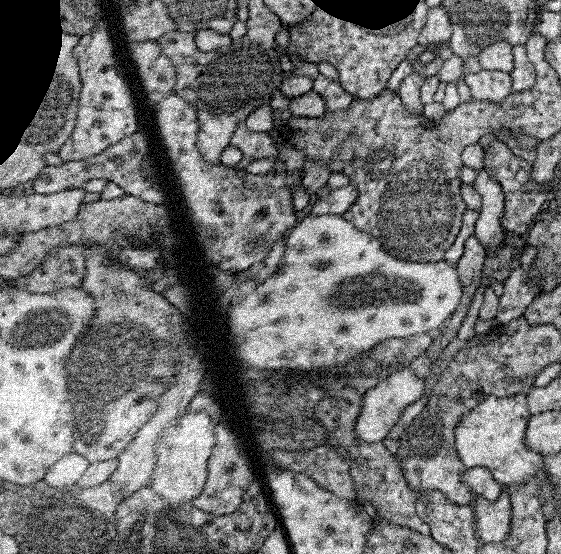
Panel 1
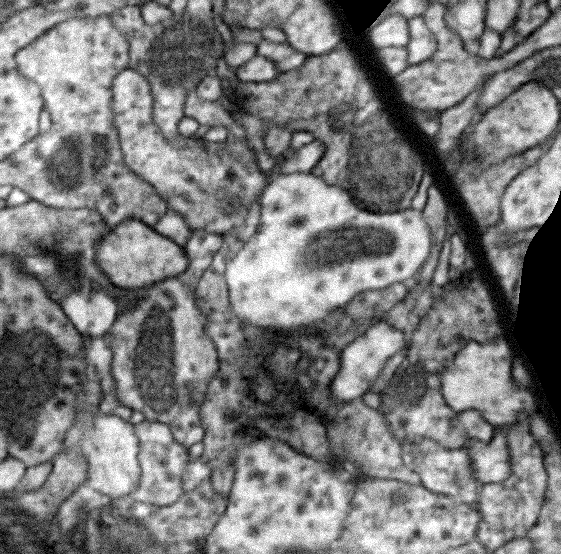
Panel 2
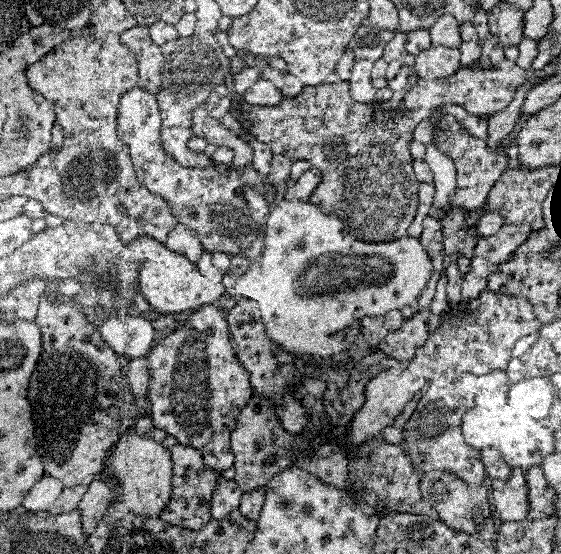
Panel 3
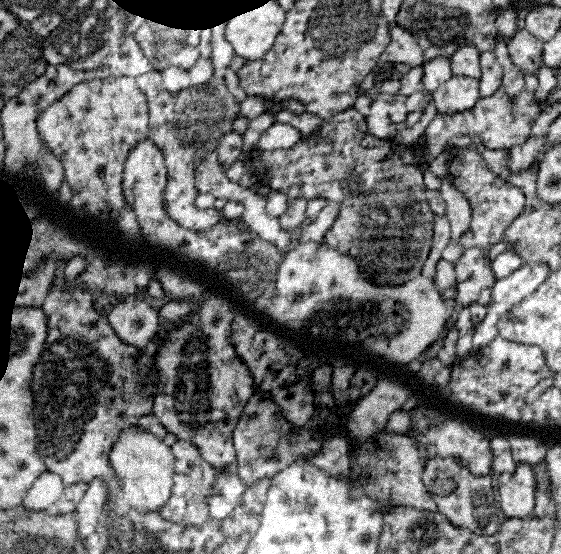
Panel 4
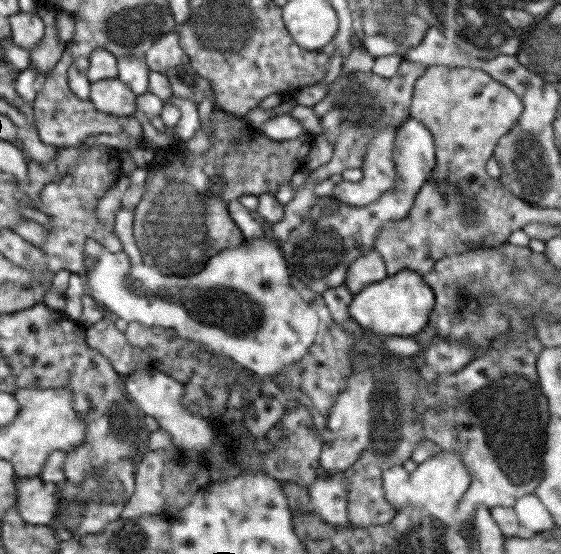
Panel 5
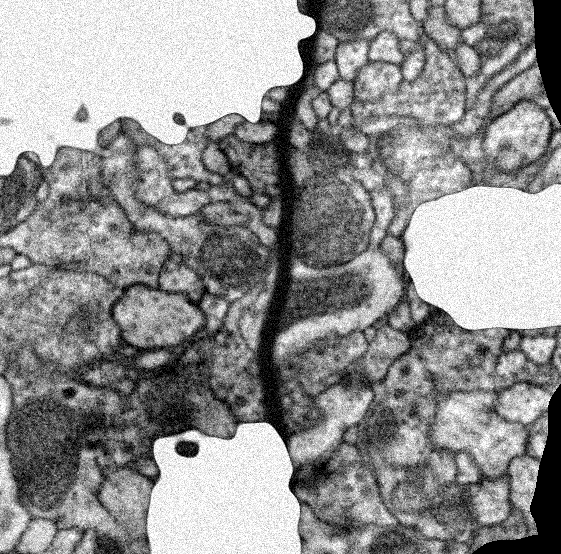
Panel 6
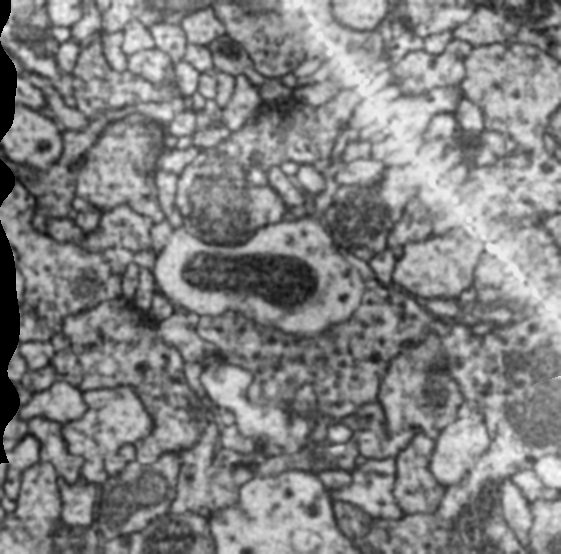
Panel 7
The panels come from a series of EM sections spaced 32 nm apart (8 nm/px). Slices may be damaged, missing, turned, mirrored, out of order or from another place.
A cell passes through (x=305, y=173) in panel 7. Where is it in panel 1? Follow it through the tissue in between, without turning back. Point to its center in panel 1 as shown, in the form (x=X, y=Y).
(x=316, y=174)

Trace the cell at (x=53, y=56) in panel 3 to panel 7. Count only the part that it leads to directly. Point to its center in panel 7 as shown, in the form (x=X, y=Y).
(x=517, y=86)

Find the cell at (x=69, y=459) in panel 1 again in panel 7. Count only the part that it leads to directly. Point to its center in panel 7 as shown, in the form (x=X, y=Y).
(x=551, y=472)

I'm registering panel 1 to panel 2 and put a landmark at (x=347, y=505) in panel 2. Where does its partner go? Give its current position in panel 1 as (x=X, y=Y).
(x=364, y=546)

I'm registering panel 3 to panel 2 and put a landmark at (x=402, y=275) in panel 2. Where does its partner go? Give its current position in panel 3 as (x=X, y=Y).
(x=399, y=304)

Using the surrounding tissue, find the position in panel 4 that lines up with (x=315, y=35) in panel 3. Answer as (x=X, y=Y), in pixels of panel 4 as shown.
(x=333, y=70)

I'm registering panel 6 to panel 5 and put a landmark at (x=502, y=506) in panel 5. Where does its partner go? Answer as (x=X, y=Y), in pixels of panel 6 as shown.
(x=68, y=528)

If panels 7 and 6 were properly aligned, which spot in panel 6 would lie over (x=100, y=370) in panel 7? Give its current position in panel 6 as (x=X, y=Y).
(x=477, y=374)

